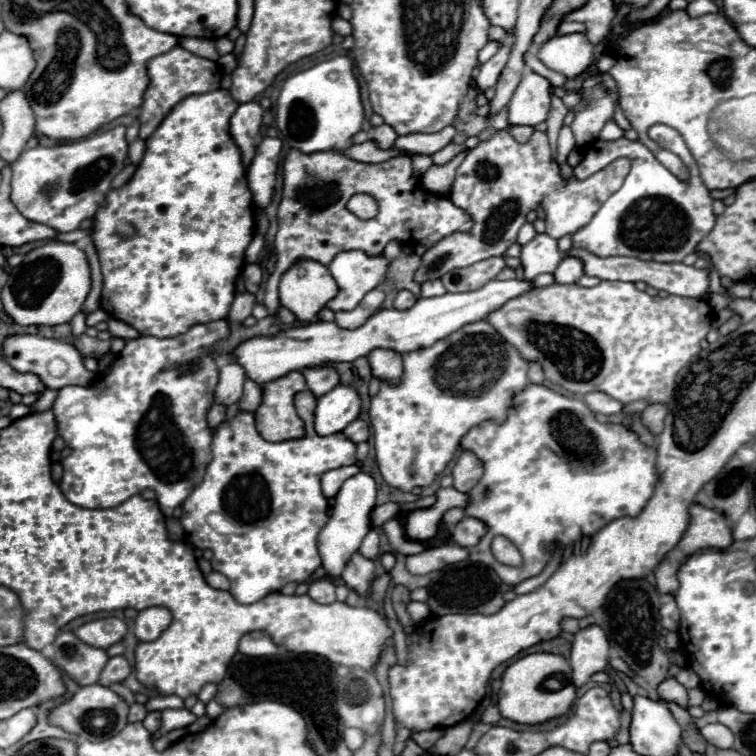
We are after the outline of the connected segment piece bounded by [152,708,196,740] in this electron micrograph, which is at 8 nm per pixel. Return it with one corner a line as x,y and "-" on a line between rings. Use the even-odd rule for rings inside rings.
180,708
180,710
164,710
164,712
162,712
162,724
160,724
160,728
152,734
152,740
162,738
164,734
168,734
168,732
172,732
172,730
186,728
186,726
190,726
194,720
196,720
196,716
194,716
190,710
186,710
186,708

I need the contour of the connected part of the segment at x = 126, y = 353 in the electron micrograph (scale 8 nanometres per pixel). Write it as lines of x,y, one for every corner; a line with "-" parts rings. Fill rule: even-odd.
226,320
192,326
188,334
176,338
140,336
128,340
124,350
114,358
110,372
100,376
94,386
66,386
60,388
54,400
54,414
58,420
58,434
64,438
72,454
62,460
64,476
60,482
62,494
82,508
114,508
134,494
152,488
164,516
172,516
184,498
204,478
204,466
212,460
210,442
212,430
206,424
206,412
212,404
212,388
218,382
218,370
208,348
228,336
-
198,360
200,368
194,374
182,374
186,364

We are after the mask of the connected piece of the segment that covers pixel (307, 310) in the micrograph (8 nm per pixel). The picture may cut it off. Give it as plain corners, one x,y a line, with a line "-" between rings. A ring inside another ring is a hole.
314,260
296,262
280,280
280,304
300,322
314,322
336,294
338,284
330,270

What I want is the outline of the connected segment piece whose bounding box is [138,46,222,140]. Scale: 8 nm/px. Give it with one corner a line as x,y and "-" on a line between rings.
174,46
172,50
152,58
148,62
148,88
144,92
144,102
140,106
140,114
138,114
138,122
140,122
140,140
146,140
164,120
164,116
186,96
192,94
204,94
204,92
212,92
220,88
220,78
222,72
218,68
216,62
200,58
188,50
184,50
182,46

